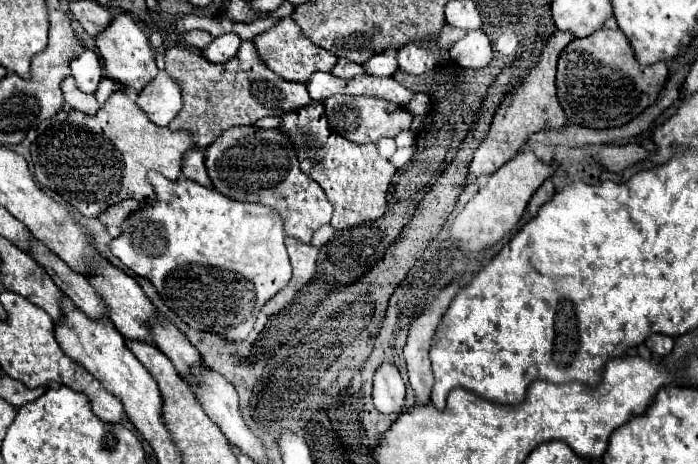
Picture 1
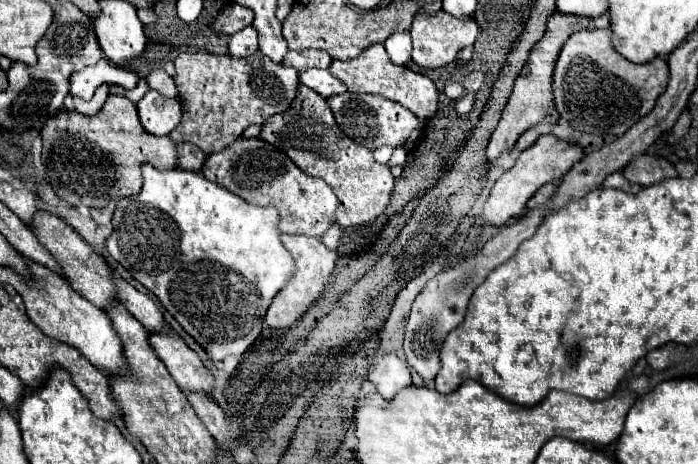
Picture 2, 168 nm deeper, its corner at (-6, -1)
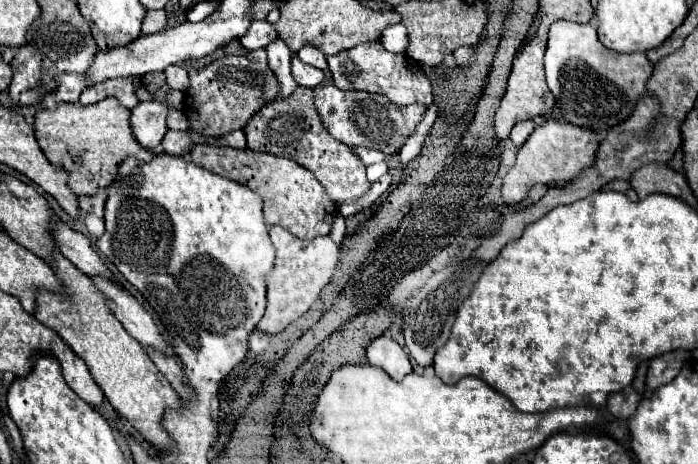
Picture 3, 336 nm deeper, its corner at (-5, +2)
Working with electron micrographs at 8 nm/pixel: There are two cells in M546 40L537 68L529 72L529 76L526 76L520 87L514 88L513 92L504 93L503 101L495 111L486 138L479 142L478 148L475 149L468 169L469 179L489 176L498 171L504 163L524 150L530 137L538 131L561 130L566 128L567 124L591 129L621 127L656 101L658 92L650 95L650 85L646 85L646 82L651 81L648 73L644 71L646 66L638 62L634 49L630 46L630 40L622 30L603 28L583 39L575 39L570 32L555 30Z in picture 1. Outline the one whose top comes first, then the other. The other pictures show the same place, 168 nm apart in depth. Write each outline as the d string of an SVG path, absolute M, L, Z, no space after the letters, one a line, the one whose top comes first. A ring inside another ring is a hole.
M603 28L583 39L575 39L560 53L557 64L556 88L560 106L567 117L567 124L590 127L591 129L607 129L621 127L640 115L647 107L650 107L657 99L658 92L650 95L646 82L650 83L648 73L644 71L645 65L641 65L630 46L630 40L626 38L622 30Z
M555 30L546 39L547 43L545 43L537 68L529 72L529 76L526 76L520 87L514 88L513 92L504 93L503 101L495 111L486 138L479 142L478 148L475 149L468 169L469 179L489 176L498 171L504 163L524 150L534 133L542 130L561 130L567 127L567 117L557 97L555 79L560 53L574 38L570 32Z

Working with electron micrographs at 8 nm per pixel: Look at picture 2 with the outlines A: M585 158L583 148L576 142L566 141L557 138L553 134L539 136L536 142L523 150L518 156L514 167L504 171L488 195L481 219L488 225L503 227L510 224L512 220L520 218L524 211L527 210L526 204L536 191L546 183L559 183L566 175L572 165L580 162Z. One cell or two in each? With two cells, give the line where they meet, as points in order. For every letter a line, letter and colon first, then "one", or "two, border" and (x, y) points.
A: one

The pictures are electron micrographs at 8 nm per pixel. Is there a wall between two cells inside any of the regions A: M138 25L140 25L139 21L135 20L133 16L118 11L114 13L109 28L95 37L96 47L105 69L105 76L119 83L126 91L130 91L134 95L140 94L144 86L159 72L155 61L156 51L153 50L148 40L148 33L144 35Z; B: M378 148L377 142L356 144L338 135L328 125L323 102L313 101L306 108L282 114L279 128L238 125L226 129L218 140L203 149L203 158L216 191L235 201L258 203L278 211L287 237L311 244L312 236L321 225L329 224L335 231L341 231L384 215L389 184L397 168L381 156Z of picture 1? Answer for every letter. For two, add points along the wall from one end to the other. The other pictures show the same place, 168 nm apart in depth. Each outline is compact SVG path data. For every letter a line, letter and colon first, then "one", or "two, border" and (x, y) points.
A: one
B: two, border (278, 128), (292, 142), (299, 167), (319, 185), (332, 206), (332, 216), (329, 223)

